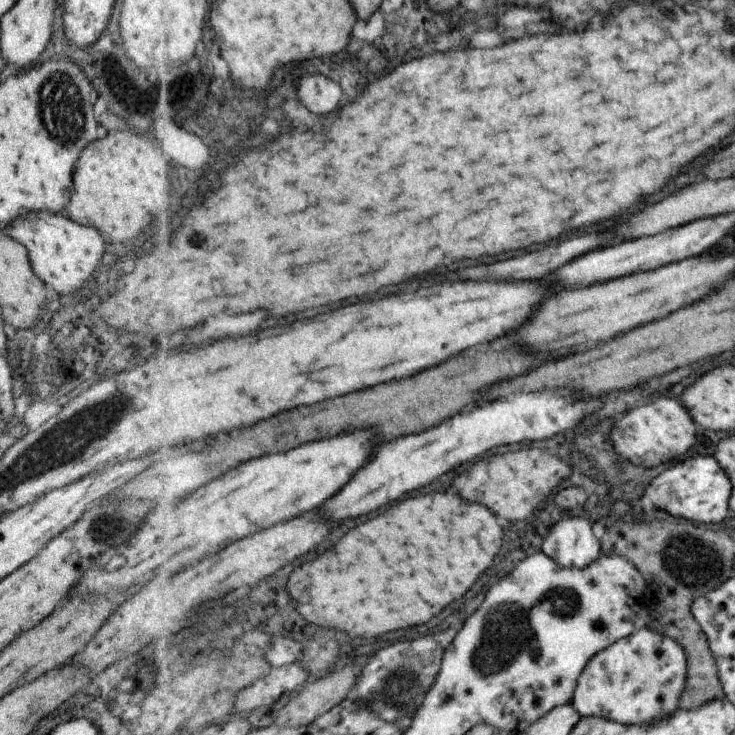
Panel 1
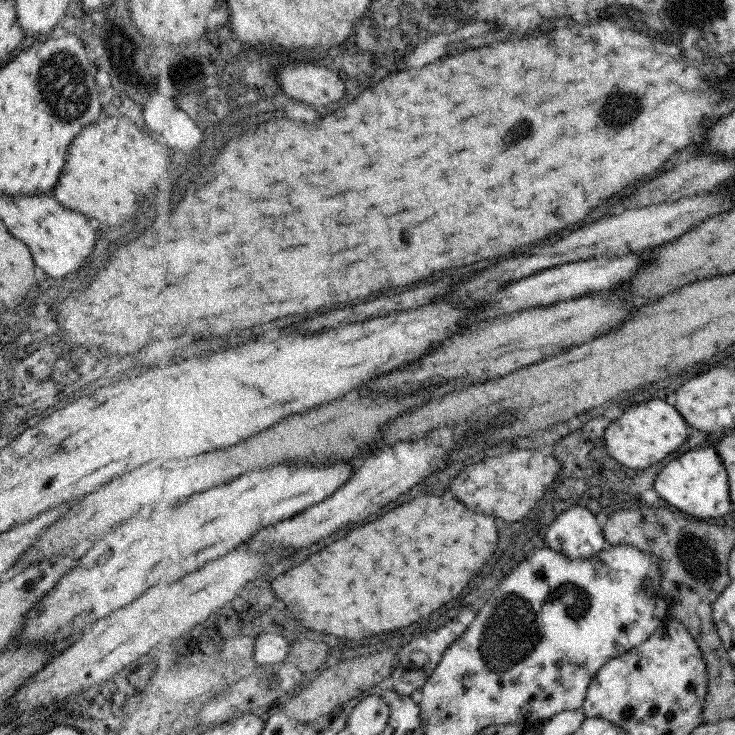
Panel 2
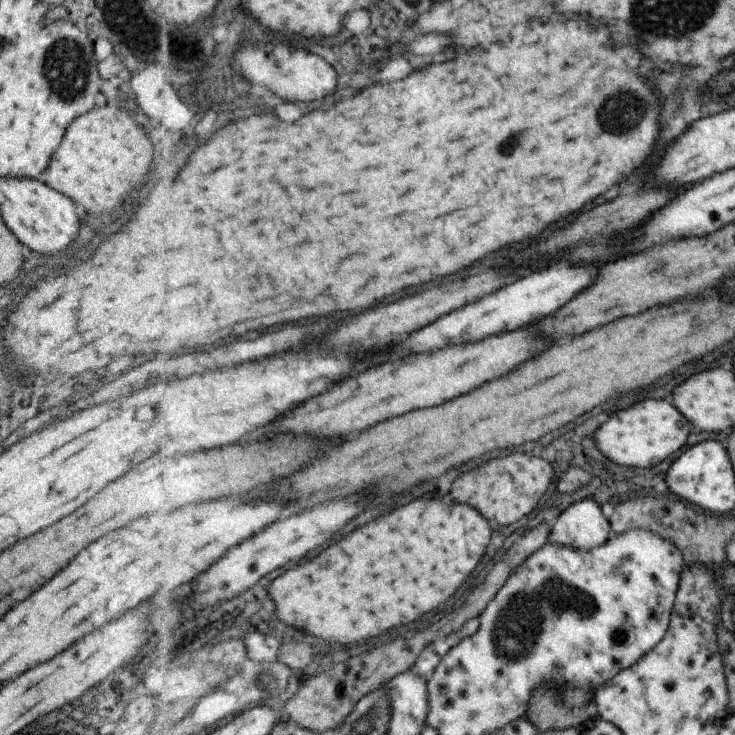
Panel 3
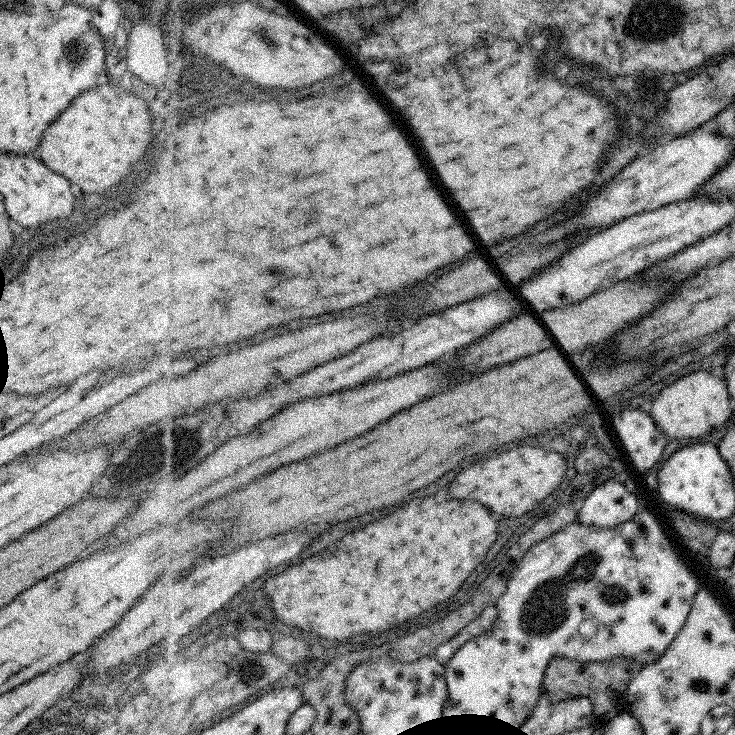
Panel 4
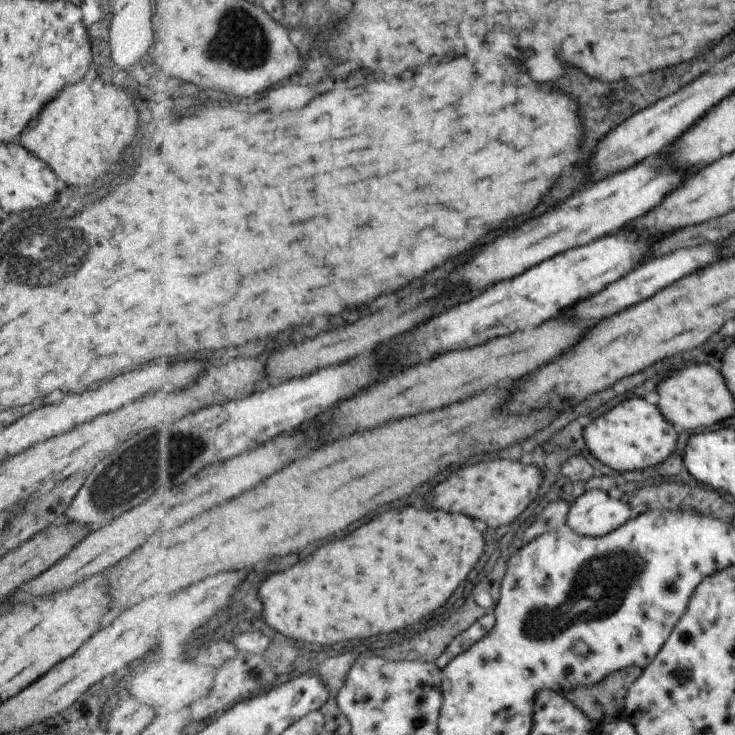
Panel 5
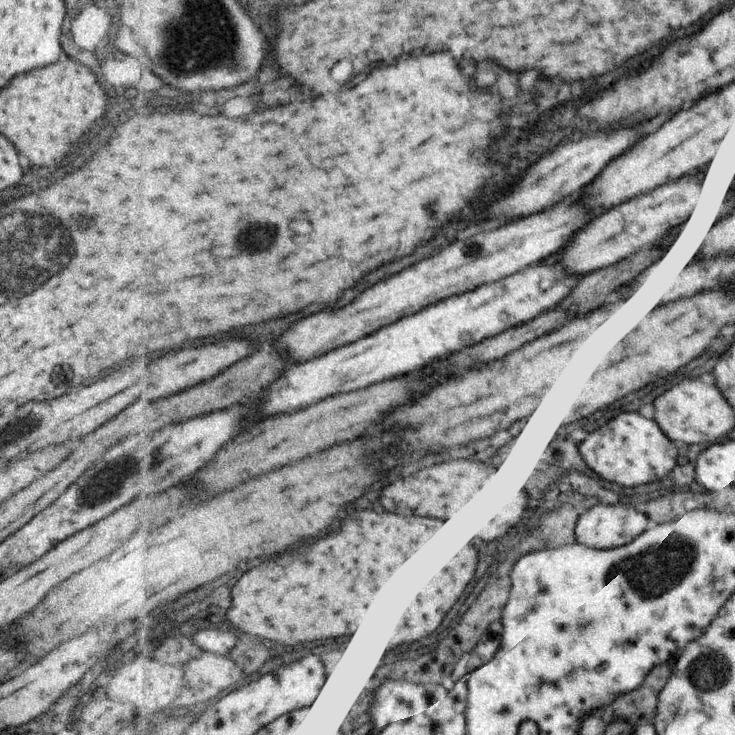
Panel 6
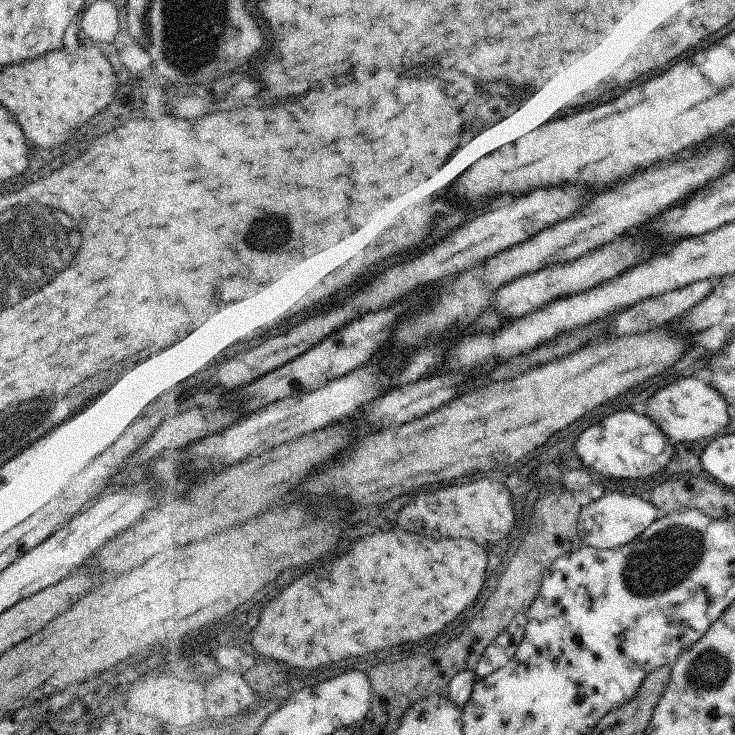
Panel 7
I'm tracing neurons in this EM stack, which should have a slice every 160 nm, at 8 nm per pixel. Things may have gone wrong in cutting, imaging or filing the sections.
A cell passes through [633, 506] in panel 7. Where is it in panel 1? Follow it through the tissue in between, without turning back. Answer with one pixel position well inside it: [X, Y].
[573, 544]

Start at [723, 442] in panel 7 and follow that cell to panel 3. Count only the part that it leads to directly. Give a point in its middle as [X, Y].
[704, 474]

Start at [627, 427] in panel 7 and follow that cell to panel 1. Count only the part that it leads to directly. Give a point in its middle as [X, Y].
[658, 433]

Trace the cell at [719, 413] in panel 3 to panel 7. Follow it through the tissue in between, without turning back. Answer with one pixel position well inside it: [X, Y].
[689, 410]

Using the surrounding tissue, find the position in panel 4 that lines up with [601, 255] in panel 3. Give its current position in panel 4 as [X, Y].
[595, 260]

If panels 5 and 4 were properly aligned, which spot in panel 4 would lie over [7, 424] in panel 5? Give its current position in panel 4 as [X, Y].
[10, 422]

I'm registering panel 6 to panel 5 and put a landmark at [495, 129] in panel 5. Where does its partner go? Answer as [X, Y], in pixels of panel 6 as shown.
[474, 126]

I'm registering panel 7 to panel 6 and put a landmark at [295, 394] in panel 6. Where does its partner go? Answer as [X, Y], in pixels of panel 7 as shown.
[320, 404]

